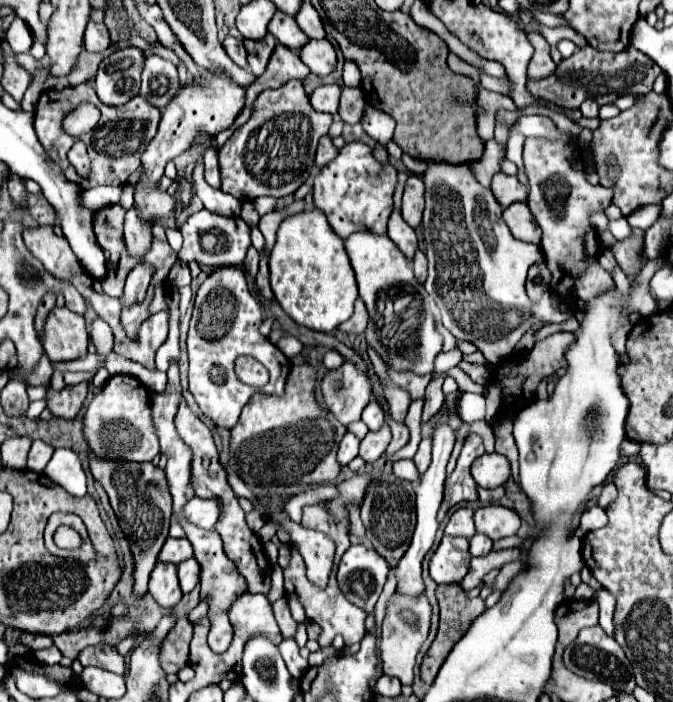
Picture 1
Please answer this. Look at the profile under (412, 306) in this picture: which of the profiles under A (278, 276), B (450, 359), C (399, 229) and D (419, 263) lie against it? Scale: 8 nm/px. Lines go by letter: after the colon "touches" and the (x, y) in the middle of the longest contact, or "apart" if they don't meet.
A: touches (352, 268)
B: touches (434, 362)
C: touches (398, 248)
D: touches (414, 275)

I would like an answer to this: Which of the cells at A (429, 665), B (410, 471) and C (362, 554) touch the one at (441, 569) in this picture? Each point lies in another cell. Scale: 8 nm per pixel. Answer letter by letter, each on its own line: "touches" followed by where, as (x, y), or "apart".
A: touches (448, 583)
B: apart
C: apart

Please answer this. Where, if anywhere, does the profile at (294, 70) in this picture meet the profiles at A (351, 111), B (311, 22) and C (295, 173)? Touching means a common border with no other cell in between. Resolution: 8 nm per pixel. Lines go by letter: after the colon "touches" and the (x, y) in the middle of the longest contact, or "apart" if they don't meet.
A: apart
B: apart
C: touches (277, 87)

